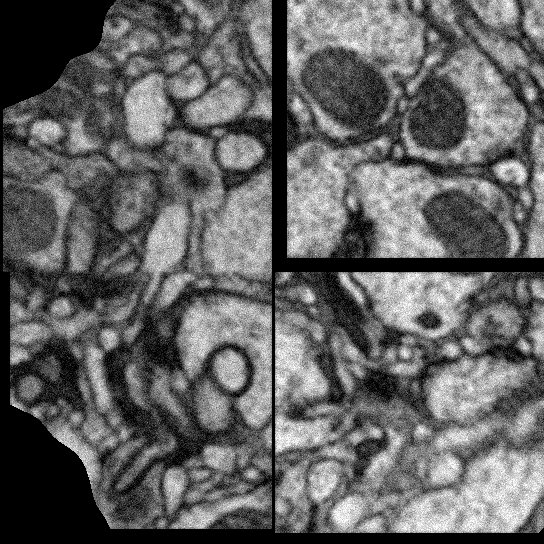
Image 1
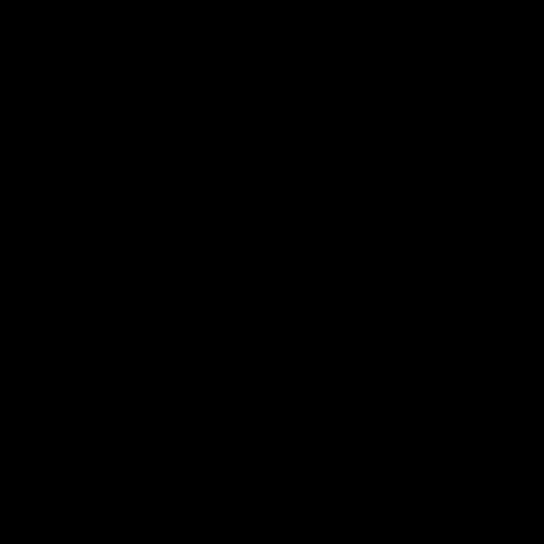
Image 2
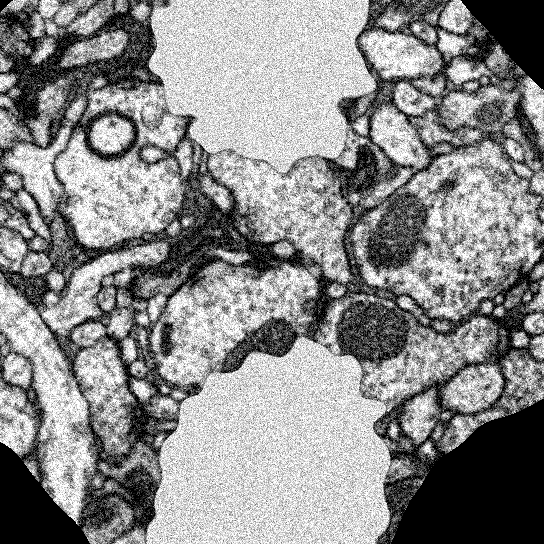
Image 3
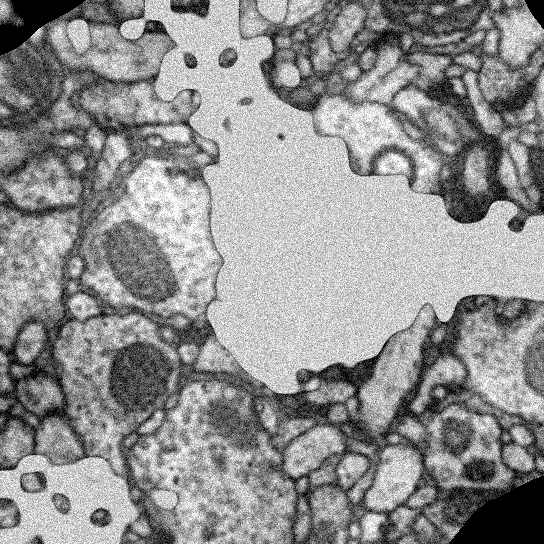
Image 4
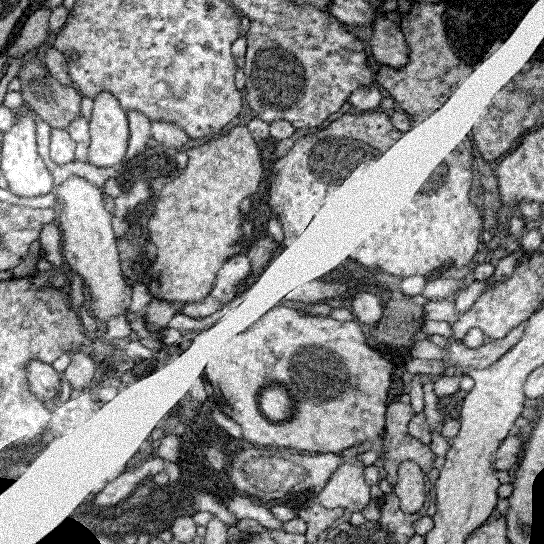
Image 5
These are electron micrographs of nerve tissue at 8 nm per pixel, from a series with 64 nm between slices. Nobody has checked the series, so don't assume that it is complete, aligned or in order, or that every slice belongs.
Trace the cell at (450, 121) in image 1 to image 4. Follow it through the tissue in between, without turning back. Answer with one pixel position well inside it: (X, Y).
(115, 372)

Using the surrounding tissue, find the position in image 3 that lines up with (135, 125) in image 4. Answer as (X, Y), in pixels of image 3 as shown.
(129, 394)

